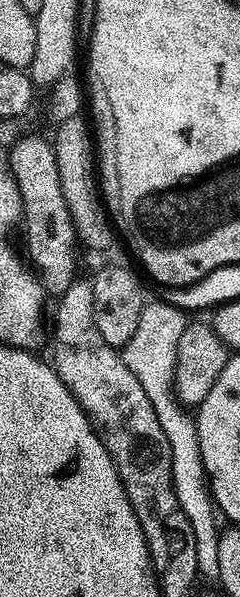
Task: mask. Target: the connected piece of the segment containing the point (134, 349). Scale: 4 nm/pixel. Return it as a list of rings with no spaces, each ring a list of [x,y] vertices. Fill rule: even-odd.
[[[164,302],[146,303],[143,314],[139,318],[139,326],[135,326],[135,334],[123,349],[125,365],[135,378],[139,378],[139,386],[147,398],[151,398],[151,406],[155,406],[155,418],[159,418],[159,426],[163,426],[163,434],[167,434],[167,446],[171,448],[171,474],[175,486],[177,504],[187,514],[187,522],[191,522],[191,530],[195,530],[195,554],[197,555],[197,571],[202,581],[219,581],[219,527],[218,513],[215,511],[213,494],[209,491],[209,482],[203,466],[203,454],[199,450],[199,434],[194,413],[178,399],[173,380],[179,350],[179,337],[183,334],[187,323],[184,311]]]

